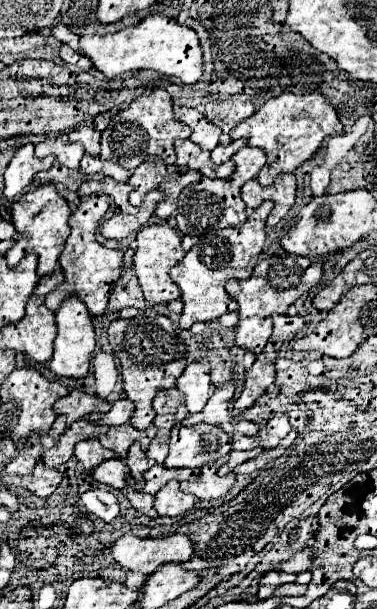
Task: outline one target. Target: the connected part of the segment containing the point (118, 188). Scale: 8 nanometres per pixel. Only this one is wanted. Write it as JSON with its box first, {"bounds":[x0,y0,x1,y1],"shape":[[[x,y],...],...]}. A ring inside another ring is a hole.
{"bounds":[79,177,138,225],"shape":[[[105,177],[100,182],[84,182],[79,193],[86,196],[106,196],[110,202],[110,208],[104,216],[104,220],[100,220],[100,225],[103,221],[109,220],[116,213],[135,214],[138,208],[133,207],[129,202],[129,194],[132,187],[124,182],[117,182],[111,177]],[[93,193],[96,193],[92,195]]]}

